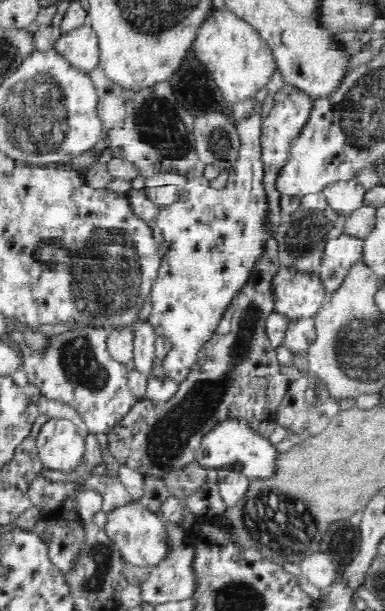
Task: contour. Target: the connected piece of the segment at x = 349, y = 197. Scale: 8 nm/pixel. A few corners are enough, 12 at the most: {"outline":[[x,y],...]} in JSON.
{"outline":[[353,178],[323,189],[344,217],[364,204],[366,189]]}

